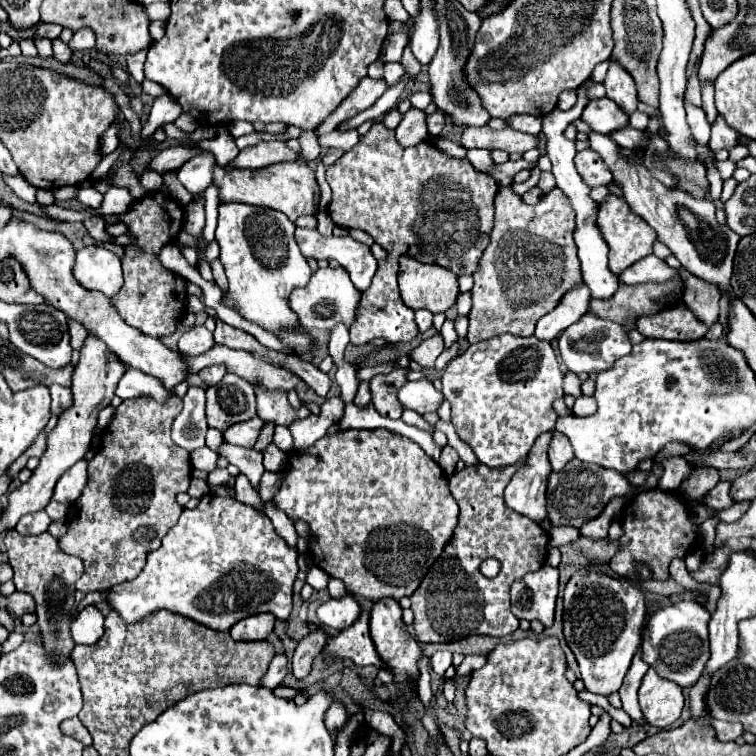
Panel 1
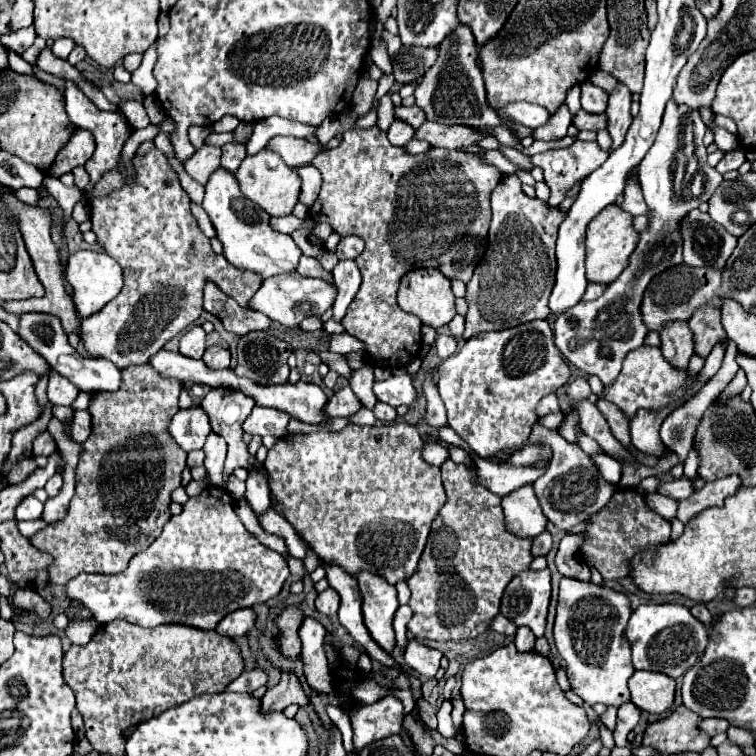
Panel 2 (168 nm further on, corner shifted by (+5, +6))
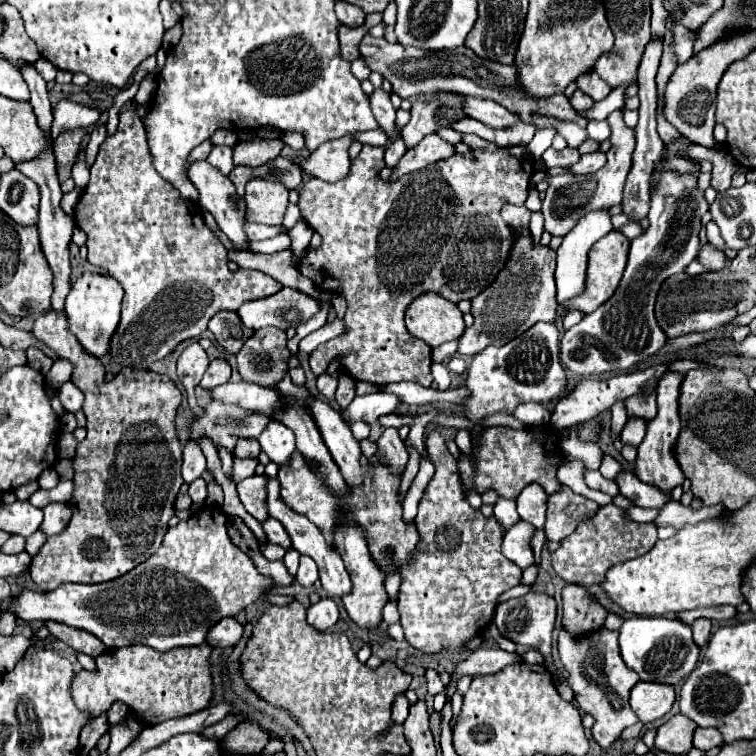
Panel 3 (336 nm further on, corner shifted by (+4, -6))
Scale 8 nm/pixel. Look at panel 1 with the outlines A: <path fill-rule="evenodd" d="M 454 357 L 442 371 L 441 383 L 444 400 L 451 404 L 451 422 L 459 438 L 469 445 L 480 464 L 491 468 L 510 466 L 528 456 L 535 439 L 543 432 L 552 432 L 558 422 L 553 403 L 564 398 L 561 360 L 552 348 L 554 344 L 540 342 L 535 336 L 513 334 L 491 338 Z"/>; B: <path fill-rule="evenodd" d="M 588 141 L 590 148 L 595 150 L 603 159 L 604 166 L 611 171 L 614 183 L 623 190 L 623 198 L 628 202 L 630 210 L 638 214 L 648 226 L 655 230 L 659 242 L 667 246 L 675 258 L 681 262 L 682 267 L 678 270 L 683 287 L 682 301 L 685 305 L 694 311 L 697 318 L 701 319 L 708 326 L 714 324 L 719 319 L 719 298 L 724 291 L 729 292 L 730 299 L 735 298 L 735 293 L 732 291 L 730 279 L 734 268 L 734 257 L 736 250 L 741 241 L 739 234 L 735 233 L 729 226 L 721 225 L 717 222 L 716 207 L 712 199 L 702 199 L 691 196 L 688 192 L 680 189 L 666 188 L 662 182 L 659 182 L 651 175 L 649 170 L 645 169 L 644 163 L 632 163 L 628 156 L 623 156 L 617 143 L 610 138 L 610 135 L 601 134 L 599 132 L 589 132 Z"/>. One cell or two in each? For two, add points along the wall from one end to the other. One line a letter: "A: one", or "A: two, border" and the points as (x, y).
A: one
B: two, border (682, 267), (707, 281), (714, 282), (722, 291)

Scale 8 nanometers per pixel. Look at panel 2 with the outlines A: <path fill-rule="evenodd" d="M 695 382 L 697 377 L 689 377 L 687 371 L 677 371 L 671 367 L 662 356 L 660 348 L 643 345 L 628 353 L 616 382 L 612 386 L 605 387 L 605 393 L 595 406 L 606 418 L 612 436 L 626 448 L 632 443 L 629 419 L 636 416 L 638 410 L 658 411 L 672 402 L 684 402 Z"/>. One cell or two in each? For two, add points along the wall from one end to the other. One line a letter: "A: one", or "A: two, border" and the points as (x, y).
A: two, border (602, 398), (611, 401), (628, 419)

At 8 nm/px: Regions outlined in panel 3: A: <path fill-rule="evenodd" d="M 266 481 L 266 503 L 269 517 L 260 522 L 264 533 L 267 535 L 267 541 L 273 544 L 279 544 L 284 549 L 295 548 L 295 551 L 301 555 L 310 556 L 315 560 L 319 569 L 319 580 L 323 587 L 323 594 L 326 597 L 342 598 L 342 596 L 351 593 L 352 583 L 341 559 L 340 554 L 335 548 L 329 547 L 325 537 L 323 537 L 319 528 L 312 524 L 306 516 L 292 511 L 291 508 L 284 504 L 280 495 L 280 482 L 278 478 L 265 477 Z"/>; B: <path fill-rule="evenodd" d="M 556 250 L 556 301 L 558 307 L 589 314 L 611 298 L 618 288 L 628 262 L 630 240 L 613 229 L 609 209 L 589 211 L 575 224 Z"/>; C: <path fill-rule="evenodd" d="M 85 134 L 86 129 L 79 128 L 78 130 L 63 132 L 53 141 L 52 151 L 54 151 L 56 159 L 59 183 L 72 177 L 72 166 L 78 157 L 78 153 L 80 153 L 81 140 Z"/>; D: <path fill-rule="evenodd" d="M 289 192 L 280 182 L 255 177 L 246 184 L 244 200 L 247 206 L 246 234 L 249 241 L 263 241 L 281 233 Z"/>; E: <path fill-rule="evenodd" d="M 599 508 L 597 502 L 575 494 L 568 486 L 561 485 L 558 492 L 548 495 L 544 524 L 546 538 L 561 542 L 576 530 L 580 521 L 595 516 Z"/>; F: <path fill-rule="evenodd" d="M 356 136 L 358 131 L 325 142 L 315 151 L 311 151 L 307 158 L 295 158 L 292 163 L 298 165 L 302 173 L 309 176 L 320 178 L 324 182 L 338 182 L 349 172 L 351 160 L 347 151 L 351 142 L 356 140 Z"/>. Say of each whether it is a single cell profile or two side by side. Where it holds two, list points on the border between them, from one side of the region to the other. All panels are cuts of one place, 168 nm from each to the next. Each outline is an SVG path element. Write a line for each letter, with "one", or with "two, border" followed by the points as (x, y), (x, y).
A: two, border (269, 516), (274, 517), (285, 529), (292, 546)
B: two, border (614, 229), (603, 235), (588, 250), (583, 290), (563, 307)
C: one
D: two, border (248, 223), (264, 224), (280, 225)
E: one
F: one

